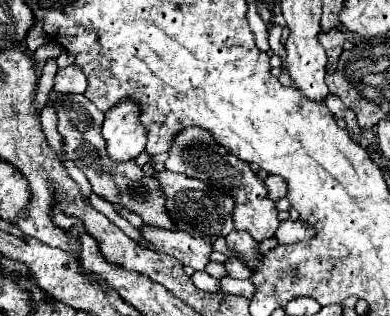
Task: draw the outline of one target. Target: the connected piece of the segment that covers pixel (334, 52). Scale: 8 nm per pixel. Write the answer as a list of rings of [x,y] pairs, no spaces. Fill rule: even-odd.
[[[331,29],[327,33],[319,33],[319,43],[323,45],[325,53],[327,53],[327,59],[329,59],[329,65],[333,67],[343,51],[343,43],[345,43],[345,35],[339,31],[339,29]]]

